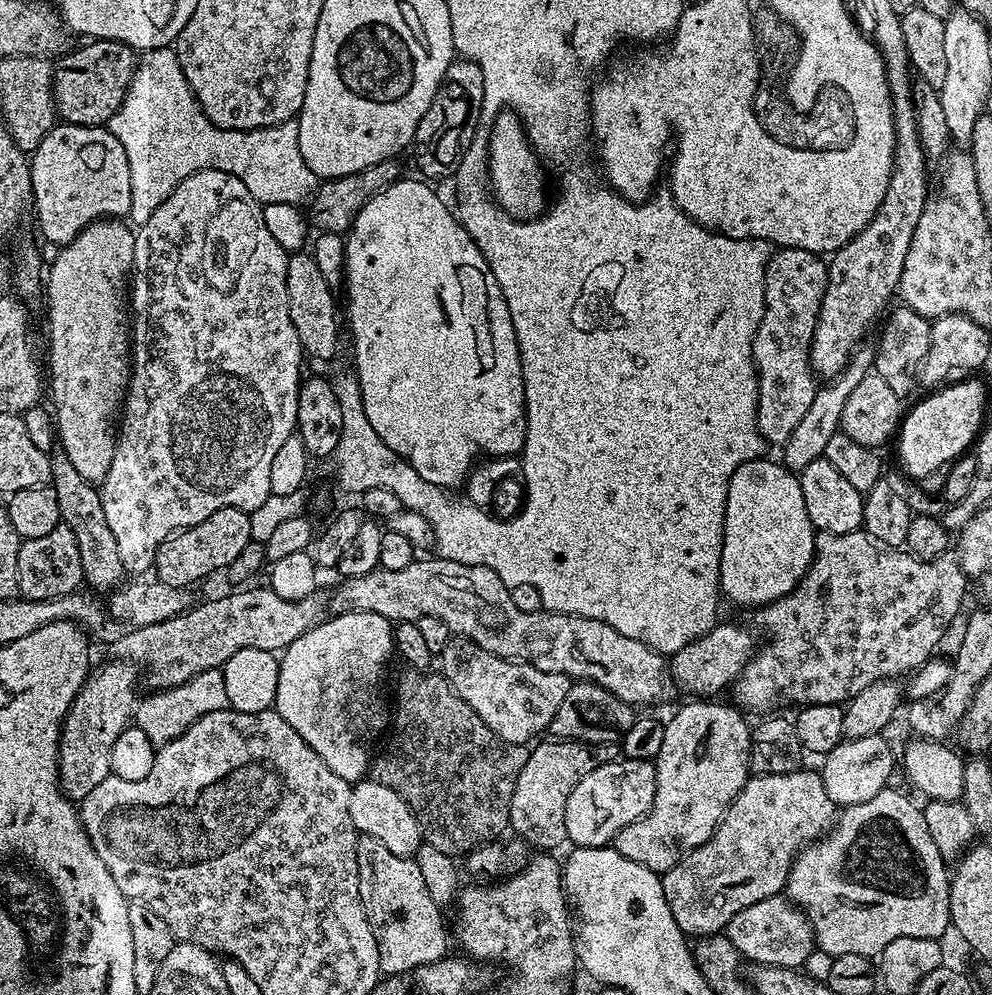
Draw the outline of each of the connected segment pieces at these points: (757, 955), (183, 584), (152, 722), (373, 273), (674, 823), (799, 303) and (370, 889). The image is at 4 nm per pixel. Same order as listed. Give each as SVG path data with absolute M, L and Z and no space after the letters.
M784 894L762 898L762 902L746 906L746 910L738 910L738 914L730 918L726 935L745 961L752 964L773 964L779 968L803 969L803 964L811 958L816 948L807 912L803 908L797 908Z
M223 508L206 522L198 522L198 526L190 526L170 537L162 546L158 546L158 554L154 565L155 579L166 586L191 589L192 584L212 576L215 572L223 573L238 558L239 552L251 542L250 515L237 508Z
M219 668L202 670L202 674L190 678L190 682L182 682L173 688L162 688L148 695L152 696L146 697L145 700L143 697L136 705L134 724L157 746L169 744L171 740L181 736L186 729L194 726L194 722L198 722L198 718L229 707L226 678Z
M401 178L386 186L382 194L374 194L354 218L352 227L346 233L344 242L344 282L348 288L348 328L352 331L352 356L356 359L356 380L360 383L360 404L362 413L370 418L374 434L394 450L426 482L434 482L445 490L455 489L455 484L463 485L469 472L477 463L476 451L484 452L489 457L516 456L524 451L526 438L526 406L524 405L524 379L518 342L514 334L514 322L510 322L510 310L506 298L486 262L478 250L474 238L466 234L453 209L444 205L444 200L431 188L431 183L423 179L407 180Z
M688 703L692 704L682 705L672 717L667 717L662 734L662 750L658 750L654 761L656 789L652 808L642 818L630 822L630 826L618 830L611 842L611 847L622 854L622 858L630 858L630 862L638 862L638 866L646 866L646 870L661 874L670 871L682 857L711 838L750 775L748 755L752 749L752 728L744 721L745 713L731 703Z
M780 248L773 251L764 271L764 313L762 322L754 334L752 360L756 364L756 381L758 382L756 425L769 445L783 446L790 438L790 434L794 434L794 426L802 422L806 410L810 410L810 402L814 402L818 377L812 371L810 346L827 281L827 263L817 253L801 248Z
M360 836L356 842L356 849L358 850L358 894L364 903L366 910L366 918L370 922L370 930L374 930L374 938L378 942L378 958L380 959L380 970L385 977L400 978L403 972L415 973L417 970L426 968L430 964L437 964L439 960L445 959L449 955L448 949L448 936L450 940L450 932L444 929L444 916L442 913L441 905L434 902L434 898L430 898L430 890L426 886L426 881L422 878L422 870L418 870L415 859L407 856L399 856L393 854L390 850L386 850L386 846L382 846L382 842L378 842L378 838L370 838L369 836Z

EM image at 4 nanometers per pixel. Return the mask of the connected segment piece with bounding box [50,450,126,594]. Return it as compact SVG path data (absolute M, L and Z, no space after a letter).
M56 450L51 453L52 461L52 478L50 487L52 493L58 498L58 510L60 511L60 519L63 527L69 528L74 534L74 538L78 538L78 554L82 554L82 570L87 587L93 593L108 592L119 589L122 581L120 579L126 576L124 559L122 554L118 552L118 541L114 539L114 533L110 530L110 525L106 523L106 513L102 511L102 502L100 501L100 493L97 485L91 480L82 478L82 474L78 474L78 470L74 470L74 462L70 462L70 458L63 450Z

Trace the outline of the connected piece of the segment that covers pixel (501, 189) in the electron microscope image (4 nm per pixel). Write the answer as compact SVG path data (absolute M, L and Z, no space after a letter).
M505 110L491 121L490 139L488 141L488 155L490 157L490 188L494 193L494 199L505 212L517 218L531 218L539 216L545 211L546 199L544 200L544 176L540 173L542 167L533 147L528 143L528 137L524 135L524 126L519 116L511 110Z

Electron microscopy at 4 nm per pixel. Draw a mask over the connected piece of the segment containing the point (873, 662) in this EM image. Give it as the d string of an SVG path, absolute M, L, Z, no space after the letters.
M861 530L859 532L851 532L850 534L830 534L822 532L816 538L816 553L812 556L812 565L806 570L806 574L801 578L800 583L790 594L786 594L781 600L774 601L773 604L763 605L762 611L759 613L760 624L764 627L764 632L770 639L764 645L759 645L758 651L753 655L752 661L741 670L739 676L736 677L731 685L730 692L736 695L735 703L741 709L748 708L772 708L775 704L780 704L783 700L789 700L795 706L803 706L806 704L839 704L852 699L862 690L866 690L866 686L870 686L879 680L890 680L899 677L899 672L903 674L911 674L916 669L923 666L928 660L932 659L936 647L940 644L940 639L944 636L944 631L948 628L948 623L955 618L960 612L960 603L964 600L964 591L970 584L969 577L960 565L957 559L957 553L949 550L943 552L938 558L933 560L919 561L915 566L916 576L876 576L876 551L878 545L867 532Z

